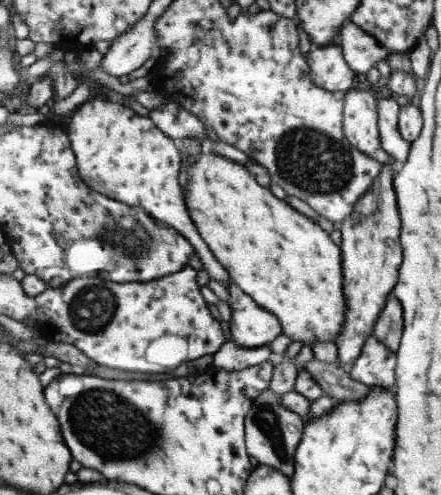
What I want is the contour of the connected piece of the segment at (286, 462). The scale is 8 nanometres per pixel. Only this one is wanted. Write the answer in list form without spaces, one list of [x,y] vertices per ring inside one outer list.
[[[271,391],[264,392],[252,405],[245,418],[247,451],[259,464],[272,466],[292,478],[297,466],[297,446],[302,443],[306,420],[301,414],[287,409],[280,397]]]

